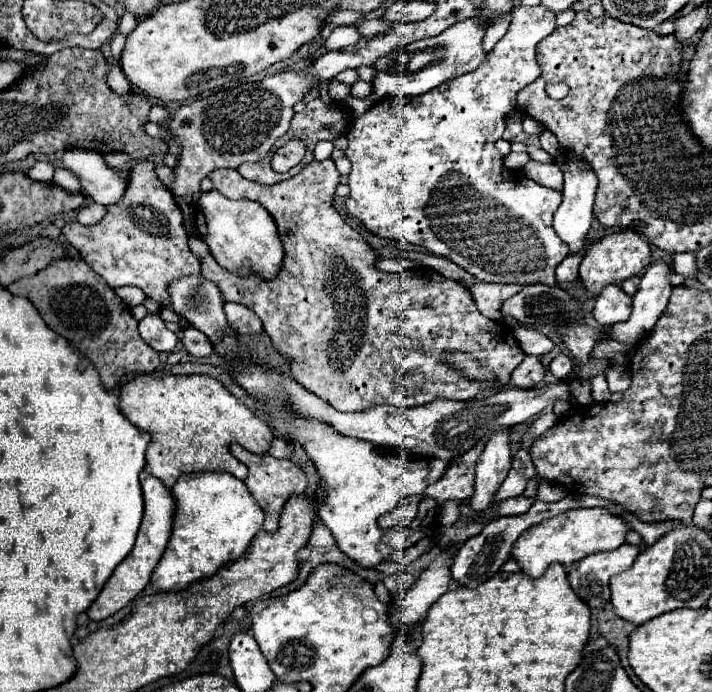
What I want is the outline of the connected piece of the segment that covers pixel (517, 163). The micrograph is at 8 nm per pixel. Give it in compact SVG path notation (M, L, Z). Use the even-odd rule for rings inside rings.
M511 152L511 154L507 154L507 156L503 158L503 164L505 164L507 168L511 168L511 170L519 170L519 168L523 168L527 162L529 162L529 154L515 154L515 152Z

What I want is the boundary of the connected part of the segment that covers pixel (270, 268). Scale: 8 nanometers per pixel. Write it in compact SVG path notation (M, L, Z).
M217 190L203 192L195 202L197 232L207 242L213 258L227 270L243 268L257 270L263 278L273 278L283 262L283 246L277 236L277 226L269 212L253 200L229 200Z

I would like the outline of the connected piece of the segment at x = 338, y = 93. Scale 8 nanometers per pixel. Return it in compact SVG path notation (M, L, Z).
M333 80L331 84L329 84L329 96L333 98L333 100L343 100L343 96L347 96L349 94L349 86L347 84L341 84L341 82L337 82L337 80Z

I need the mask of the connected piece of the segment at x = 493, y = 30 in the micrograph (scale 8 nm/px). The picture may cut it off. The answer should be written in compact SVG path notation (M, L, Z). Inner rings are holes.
M505 12L505 14L497 14L493 16L493 20L489 22L489 28L485 32L485 42L483 42L483 48L487 52L493 50L493 46L497 44L497 40L501 40L501 36L507 32L509 28L509 22L511 22L511 12Z

